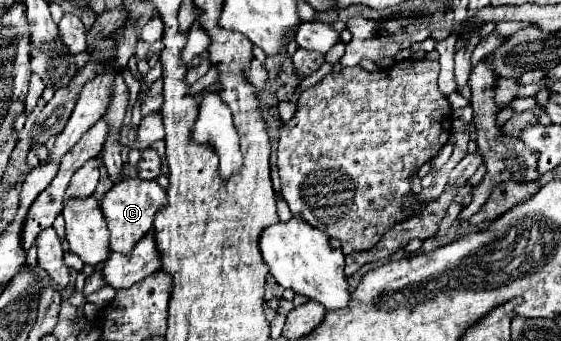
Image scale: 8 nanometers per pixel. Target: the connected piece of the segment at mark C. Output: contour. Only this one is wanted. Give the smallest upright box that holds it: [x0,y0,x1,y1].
[101,179,165,253]

